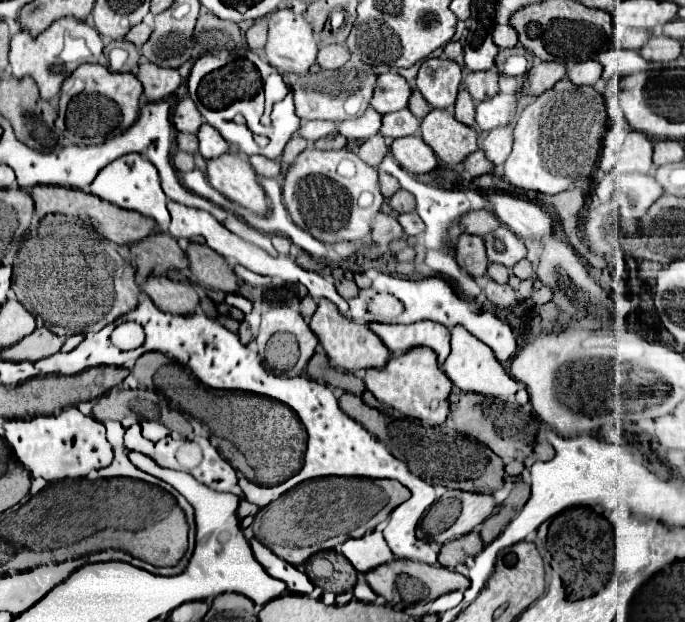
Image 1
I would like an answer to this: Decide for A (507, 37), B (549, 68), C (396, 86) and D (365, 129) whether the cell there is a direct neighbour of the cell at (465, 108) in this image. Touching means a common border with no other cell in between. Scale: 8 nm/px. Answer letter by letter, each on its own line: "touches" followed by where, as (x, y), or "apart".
A: apart
B: apart
C: apart
D: apart

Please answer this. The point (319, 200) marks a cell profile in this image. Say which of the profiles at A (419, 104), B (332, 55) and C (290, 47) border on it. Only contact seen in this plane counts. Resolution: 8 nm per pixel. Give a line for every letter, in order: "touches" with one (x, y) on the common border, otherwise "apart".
A: apart
B: apart
C: apart

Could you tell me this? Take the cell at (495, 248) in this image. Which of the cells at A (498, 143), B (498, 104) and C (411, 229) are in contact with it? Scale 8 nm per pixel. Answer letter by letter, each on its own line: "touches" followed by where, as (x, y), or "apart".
A: apart
B: apart
C: apart

